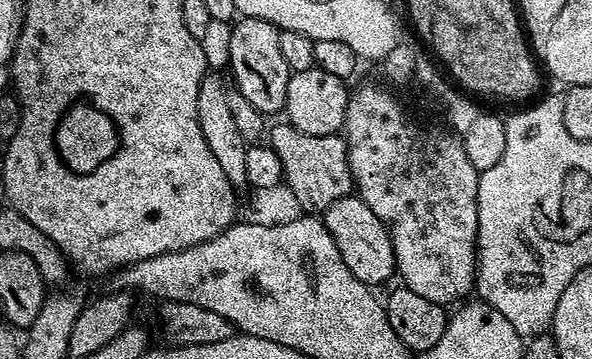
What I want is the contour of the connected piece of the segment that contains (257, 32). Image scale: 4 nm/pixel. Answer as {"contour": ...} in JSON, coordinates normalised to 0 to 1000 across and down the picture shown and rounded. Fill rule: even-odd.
{"contour":[[[405,47],[390,78],[383,150],[390,159],[390,206],[397,214],[395,248],[404,251],[407,267],[414,267],[414,279],[421,279],[421,290],[427,290],[427,301],[439,306],[446,323],[459,323],[470,306],[473,315],[485,292],[485,237],[493,201],[475,156],[471,75],[448,56]]]}

